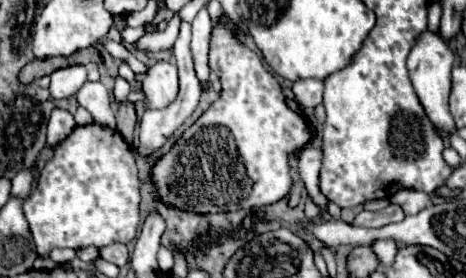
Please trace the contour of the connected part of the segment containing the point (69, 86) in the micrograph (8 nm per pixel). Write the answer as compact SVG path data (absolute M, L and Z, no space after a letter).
M72 65L54 71L50 83L50 95L54 99L66 99L72 97L84 83L86 83L86 67L84 65Z

